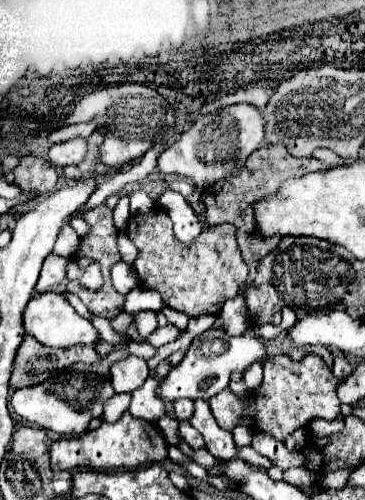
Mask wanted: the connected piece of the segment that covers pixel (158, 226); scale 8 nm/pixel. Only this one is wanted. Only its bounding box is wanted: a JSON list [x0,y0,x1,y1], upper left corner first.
[127,208,249,316]

